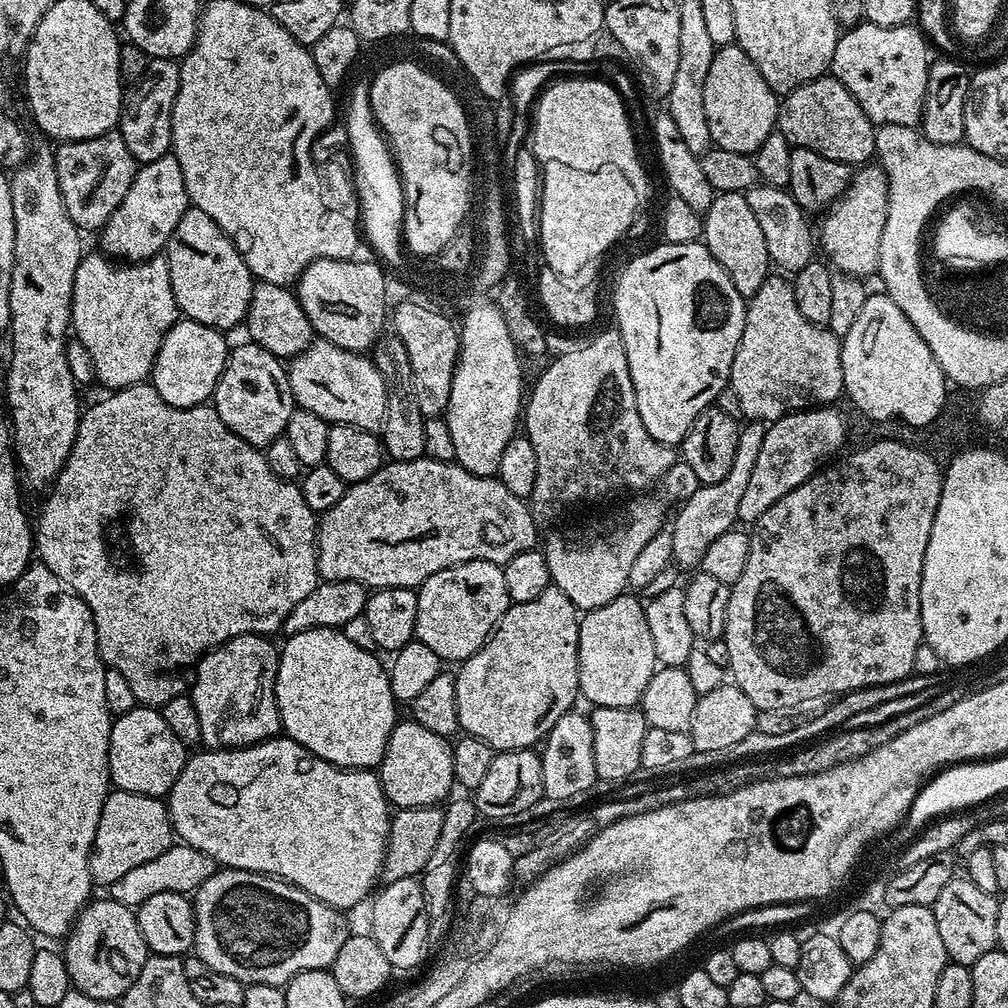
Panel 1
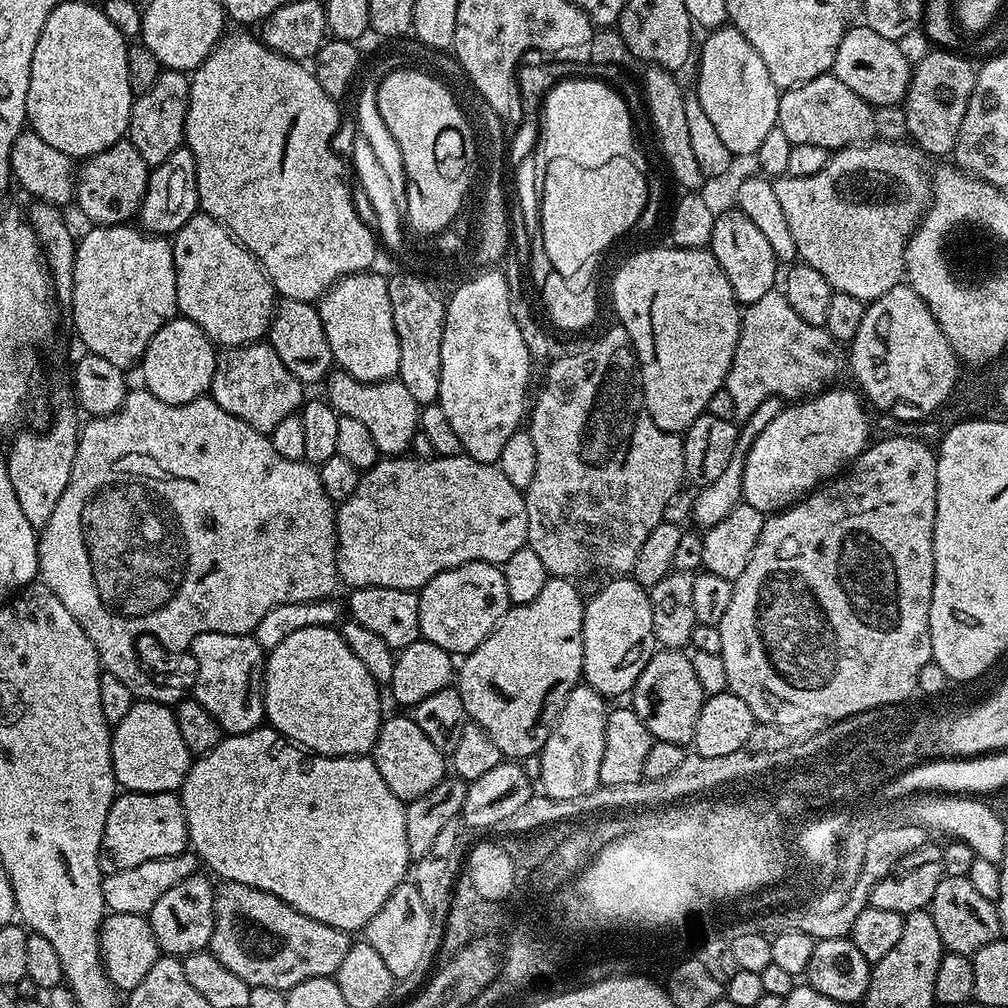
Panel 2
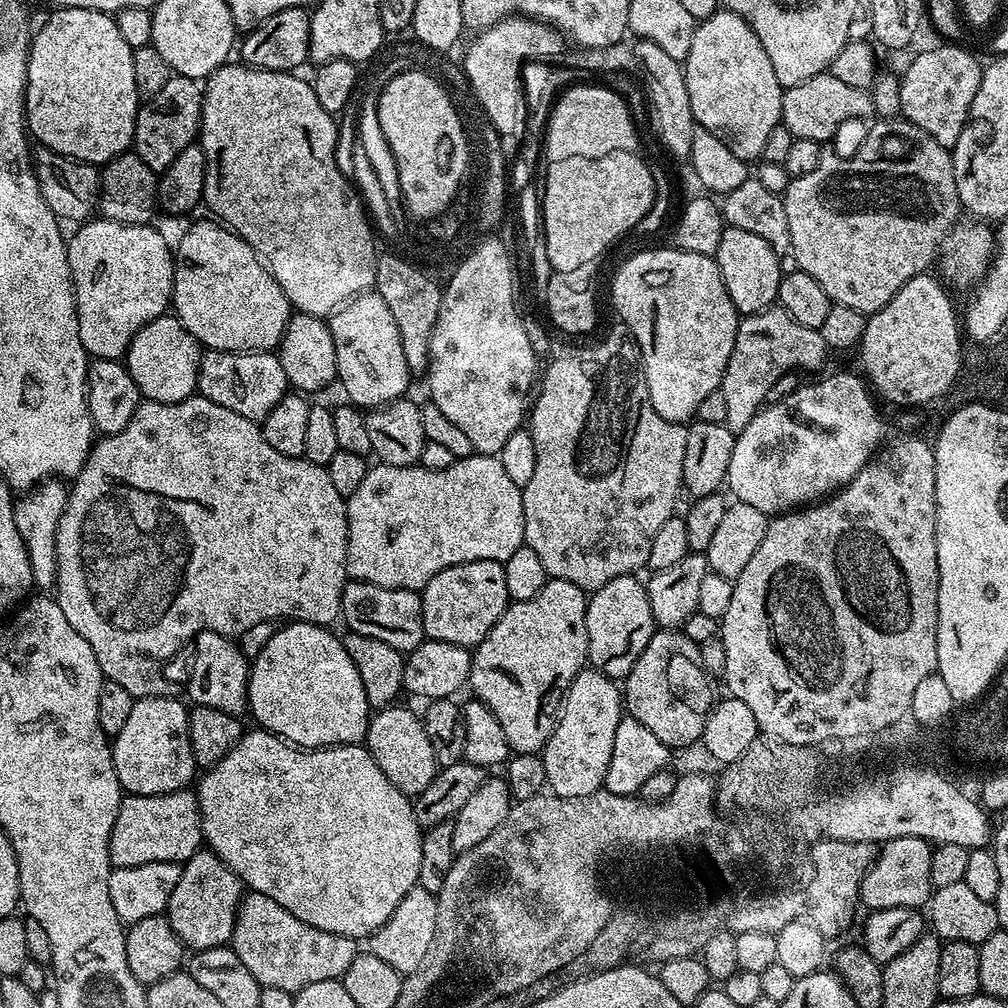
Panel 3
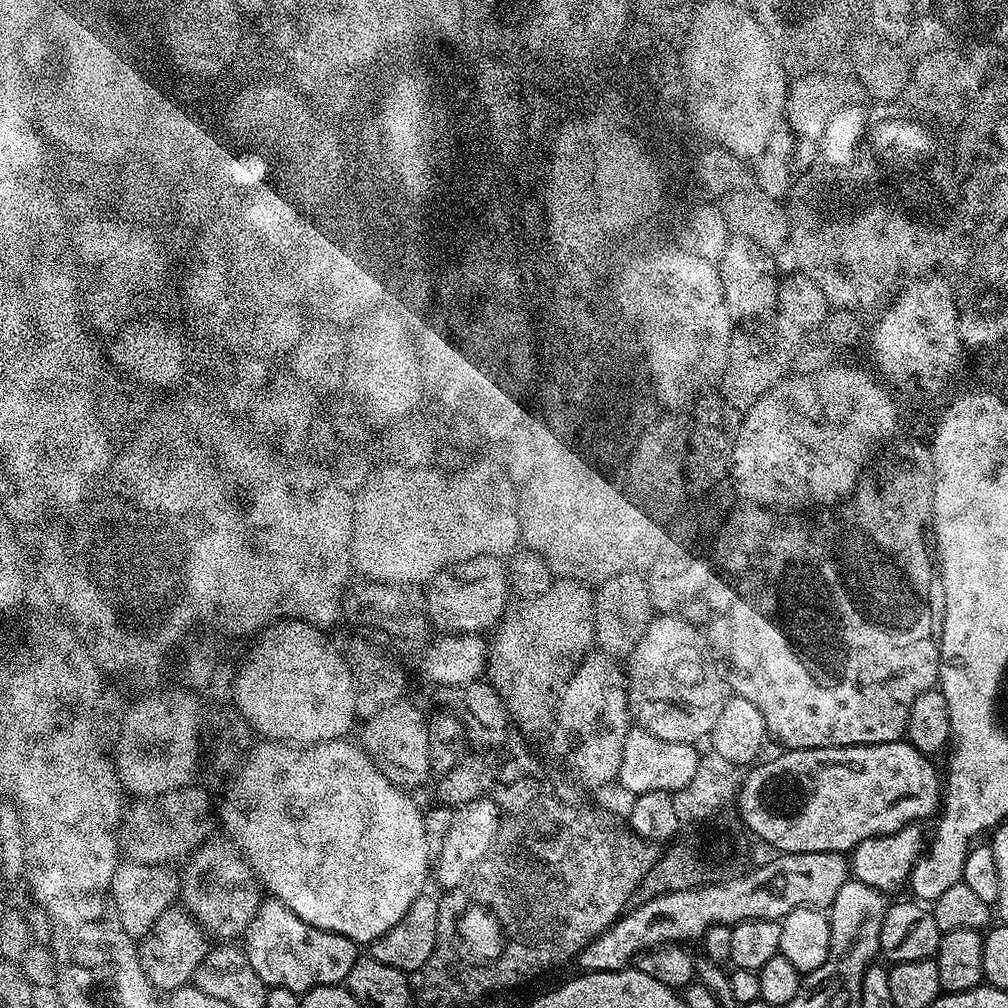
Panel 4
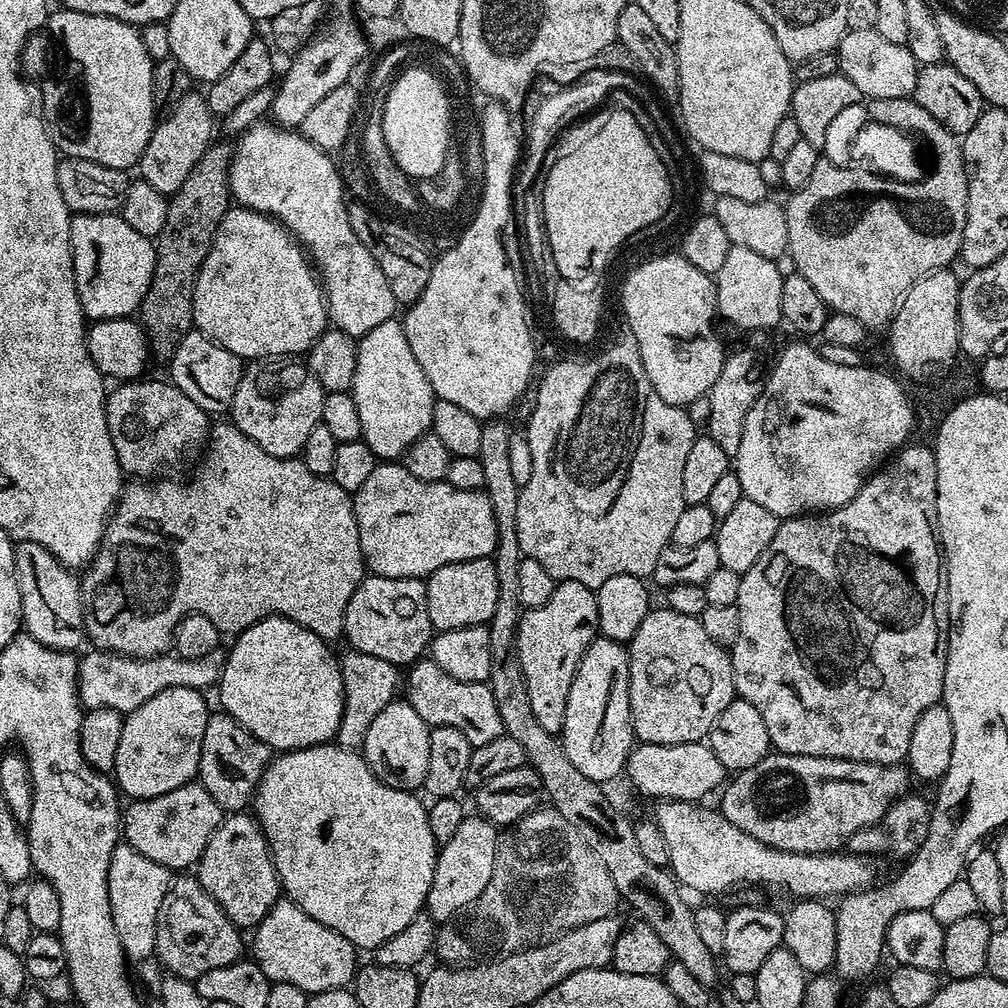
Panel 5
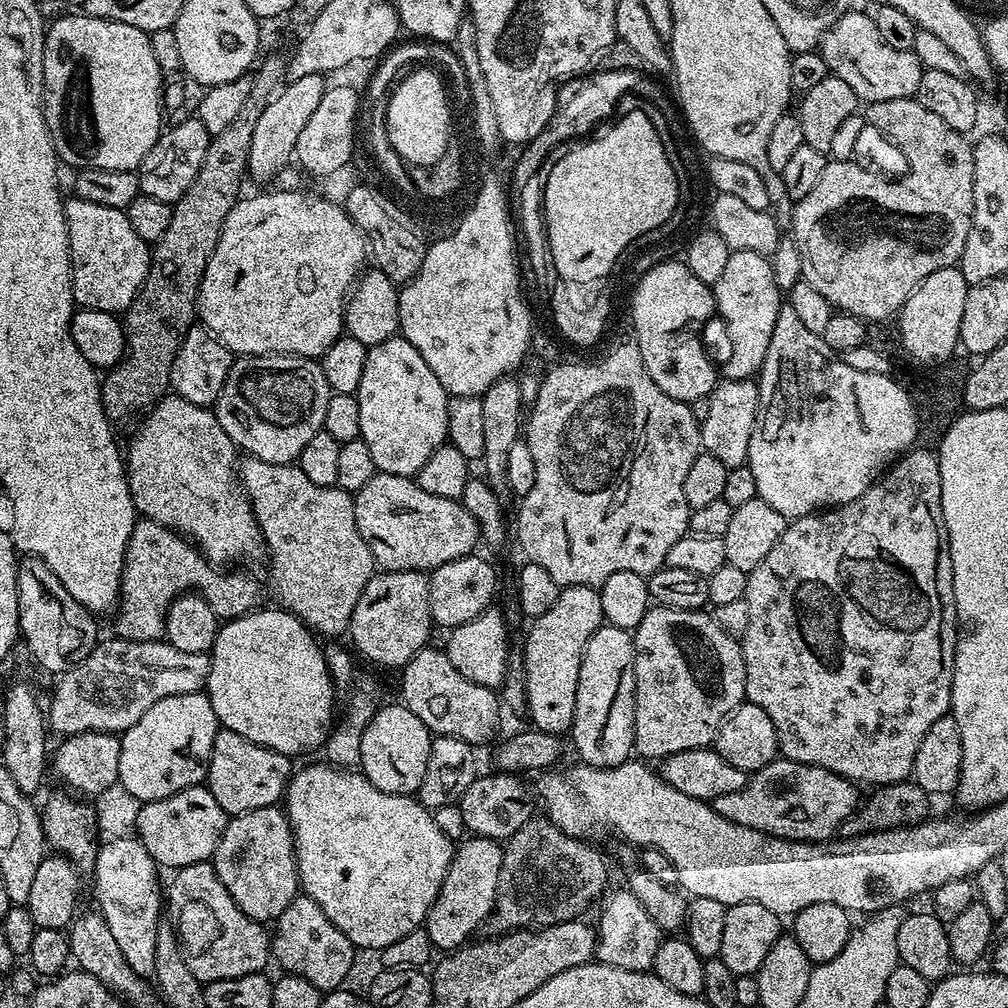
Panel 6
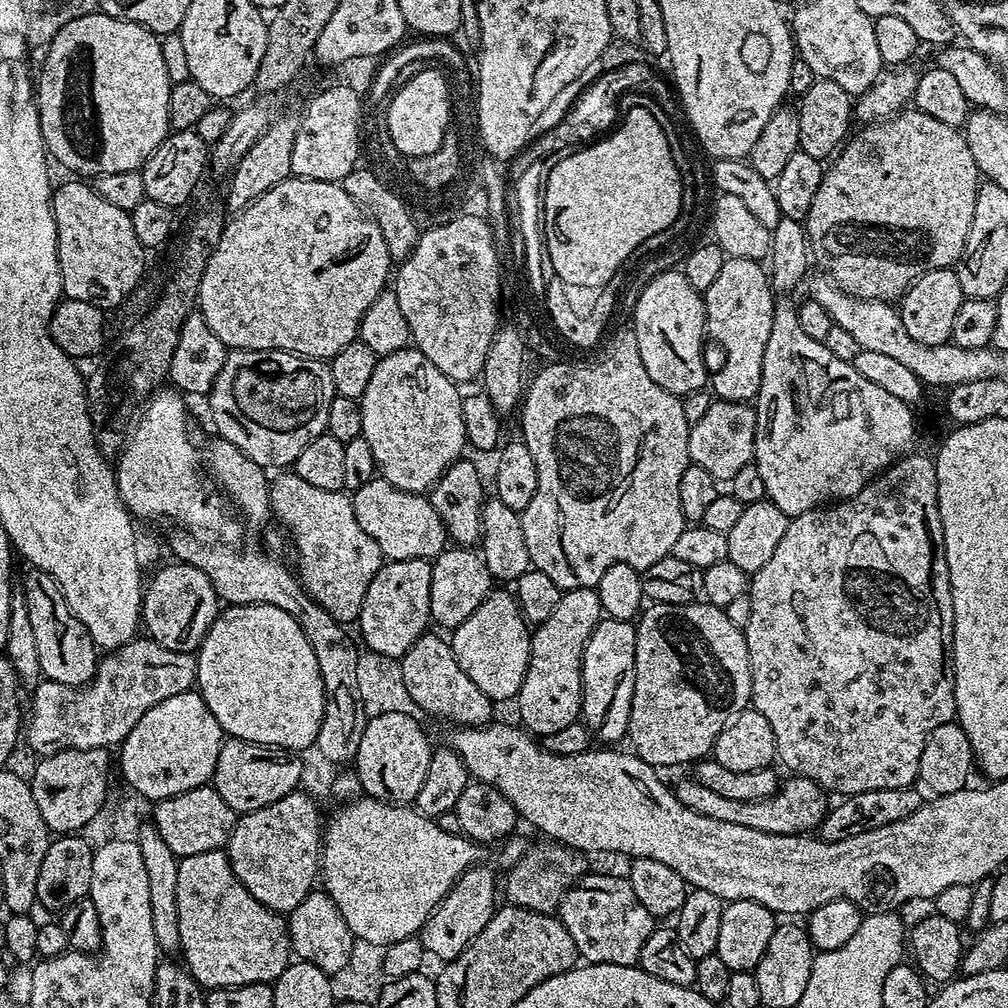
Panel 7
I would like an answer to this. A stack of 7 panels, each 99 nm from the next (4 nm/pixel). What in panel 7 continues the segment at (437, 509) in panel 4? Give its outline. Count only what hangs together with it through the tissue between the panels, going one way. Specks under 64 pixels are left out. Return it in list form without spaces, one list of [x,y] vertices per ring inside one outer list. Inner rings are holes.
[[[377,478],[351,493],[351,498],[358,526],[362,526],[362,530],[366,530],[374,542],[378,542],[378,550],[382,550],[388,560],[431,561],[449,543],[446,526],[427,495],[398,490],[398,486]]]

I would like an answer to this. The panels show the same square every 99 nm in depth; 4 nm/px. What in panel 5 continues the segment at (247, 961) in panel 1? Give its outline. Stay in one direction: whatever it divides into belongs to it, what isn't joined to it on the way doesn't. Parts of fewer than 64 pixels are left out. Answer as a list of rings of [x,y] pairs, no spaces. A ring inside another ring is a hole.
[[[277,900],[270,914],[256,925],[254,935],[256,937],[250,940],[251,959],[273,984],[290,982],[290,986],[298,986],[298,990],[315,994],[348,988],[358,971],[356,947],[342,938],[342,934],[330,930],[330,926],[314,922],[314,918],[310,918],[310,914],[306,914],[306,910],[299,908],[293,900]]]

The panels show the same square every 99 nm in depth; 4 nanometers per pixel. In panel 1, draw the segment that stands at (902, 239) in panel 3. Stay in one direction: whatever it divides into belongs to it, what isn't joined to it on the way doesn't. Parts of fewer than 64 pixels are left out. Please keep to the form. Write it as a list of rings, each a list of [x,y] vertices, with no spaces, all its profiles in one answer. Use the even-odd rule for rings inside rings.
[[[872,162],[857,167],[848,182],[848,189],[828,205],[820,228],[818,224],[819,247],[836,272],[868,278],[871,272],[873,275],[879,269],[878,246],[882,242],[882,226],[886,226],[887,209],[888,179],[883,168]]]

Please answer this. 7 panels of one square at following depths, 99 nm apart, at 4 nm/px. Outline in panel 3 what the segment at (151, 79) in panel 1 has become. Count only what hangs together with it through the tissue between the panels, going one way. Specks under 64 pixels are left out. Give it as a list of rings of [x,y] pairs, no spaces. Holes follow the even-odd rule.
[[[173,74],[158,90],[158,94],[147,97],[136,112],[136,125],[132,148],[146,166],[154,173],[168,169],[170,162],[186,150],[196,139],[200,130],[200,115],[204,105],[204,90],[199,80]]]

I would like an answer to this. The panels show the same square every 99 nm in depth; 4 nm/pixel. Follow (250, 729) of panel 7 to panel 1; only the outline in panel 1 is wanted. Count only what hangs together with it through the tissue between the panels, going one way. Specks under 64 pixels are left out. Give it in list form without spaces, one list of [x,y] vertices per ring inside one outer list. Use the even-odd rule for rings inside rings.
[[[311,628],[283,642],[276,667],[276,705],[283,735],[339,768],[379,769],[386,742],[398,723],[398,701],[390,690],[388,668],[380,665],[381,657],[375,651],[356,646],[343,630],[334,628]]]

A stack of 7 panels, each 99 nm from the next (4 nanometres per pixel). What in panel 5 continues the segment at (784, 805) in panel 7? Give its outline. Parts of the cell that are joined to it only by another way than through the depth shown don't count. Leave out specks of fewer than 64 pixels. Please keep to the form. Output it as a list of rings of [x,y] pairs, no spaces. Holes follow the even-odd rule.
[[[769,754],[758,762],[758,766],[735,773],[734,778],[727,781],[718,810],[727,820],[734,822],[738,830],[750,834],[750,838],[758,838],[758,842],[771,848],[794,854],[839,852],[851,836],[858,834],[858,830],[877,824],[888,807],[909,791],[908,780],[910,772],[903,763],[875,764],[825,756]]]

